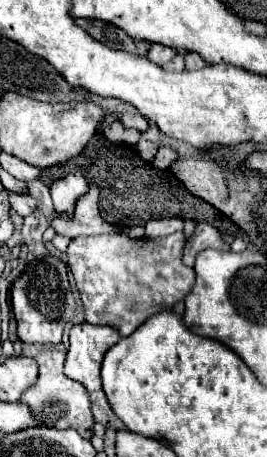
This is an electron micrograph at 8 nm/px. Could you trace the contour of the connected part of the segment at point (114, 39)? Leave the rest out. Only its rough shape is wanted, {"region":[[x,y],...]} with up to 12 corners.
{"region":[[74,19],[110,49],[146,55],[148,41],[136,41],[112,23]]}

